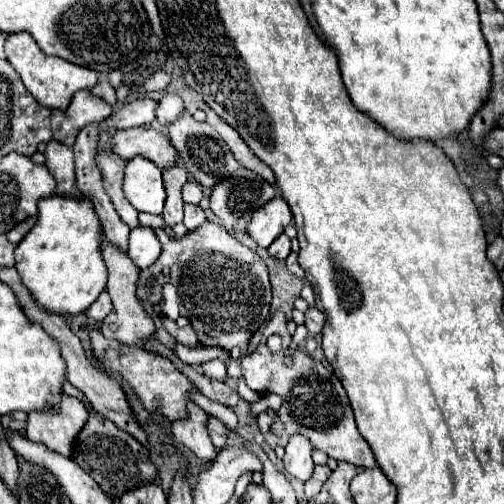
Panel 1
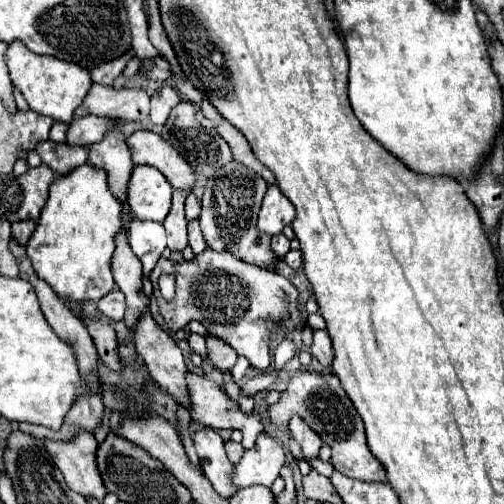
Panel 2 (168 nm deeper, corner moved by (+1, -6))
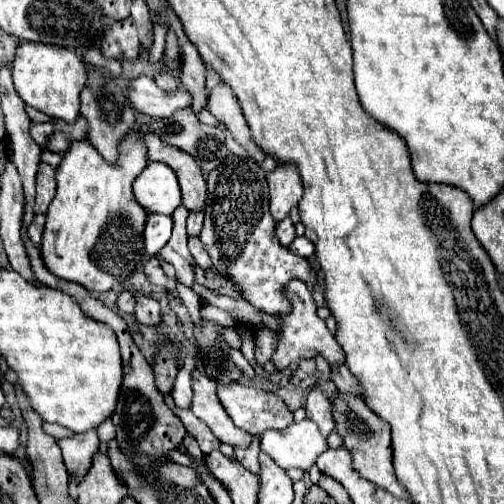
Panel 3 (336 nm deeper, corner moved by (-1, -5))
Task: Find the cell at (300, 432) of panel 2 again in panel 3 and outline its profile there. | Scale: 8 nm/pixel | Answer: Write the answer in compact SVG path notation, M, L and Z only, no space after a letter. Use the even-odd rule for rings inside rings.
M311 390L309 398L305 402L305 414L311 418L311 422L317 424L323 436L329 436L335 428L333 416L331 416L331 400L321 390Z

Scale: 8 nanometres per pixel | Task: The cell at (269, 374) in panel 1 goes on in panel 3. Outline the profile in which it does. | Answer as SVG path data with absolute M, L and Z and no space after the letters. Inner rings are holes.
M339 392L333 400L333 418L335 418L335 432L343 438L343 446L349 450L353 468L361 474L361 478L381 486L383 490L391 492L397 498L409 498L407 492L397 484L393 462L391 462L391 436L389 426L385 426L383 420L379 420L365 402L355 394Z

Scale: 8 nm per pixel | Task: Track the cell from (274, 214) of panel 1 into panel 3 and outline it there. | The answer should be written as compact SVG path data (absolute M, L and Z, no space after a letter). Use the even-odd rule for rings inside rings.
M277 166L267 174L269 184L269 206L275 222L285 218L293 206L299 204L303 196L303 186L297 170L293 166Z

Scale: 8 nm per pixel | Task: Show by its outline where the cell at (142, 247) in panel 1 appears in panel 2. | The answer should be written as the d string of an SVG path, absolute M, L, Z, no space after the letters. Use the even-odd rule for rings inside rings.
M133 219L129 225L129 231L127 231L127 239L129 239L133 253L143 263L143 275L149 275L151 269L155 267L155 263L159 261L161 253L167 247L165 227L155 221Z

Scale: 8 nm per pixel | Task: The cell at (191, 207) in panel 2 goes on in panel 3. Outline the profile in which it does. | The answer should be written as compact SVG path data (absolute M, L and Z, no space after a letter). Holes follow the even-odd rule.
M191 212L187 216L187 234L189 236L197 236L201 232L201 226L203 226L203 212Z

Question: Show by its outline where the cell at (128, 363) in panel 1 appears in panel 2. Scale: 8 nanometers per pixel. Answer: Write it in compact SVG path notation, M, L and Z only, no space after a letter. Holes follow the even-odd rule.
M189 373L187 375L187 385L189 385L189 395L191 395L191 419L195 423L213 427L213 429L237 429L243 433L243 441L241 445L245 449L251 449L255 445L257 435L263 431L263 423L257 411L253 413L245 413L241 411L241 405L237 401L233 401L221 385L217 385L215 381L207 379L205 375L197 375L197 373Z

